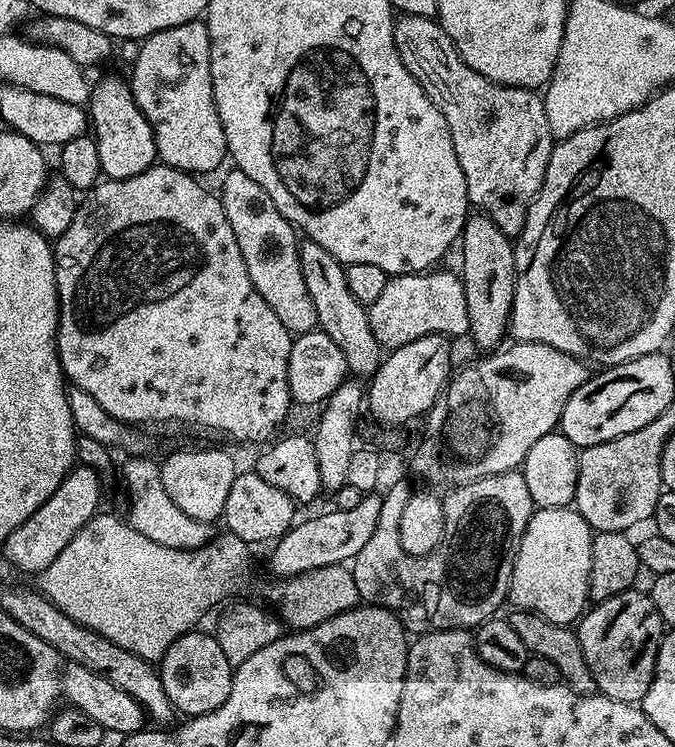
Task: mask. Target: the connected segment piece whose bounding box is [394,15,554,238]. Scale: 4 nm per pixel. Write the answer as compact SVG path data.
M401 15L396 20L394 46L398 46L398 54L406 70L414 74L422 90L426 90L438 110L442 110L442 118L446 118L450 126L454 154L458 154L462 174L466 174L469 205L489 216L498 226L498 230L513 238L519 236L528 213L528 205L532 203L544 181L554 143L550 122L546 122L541 93L530 88L511 88L495 84L490 82L490 78L478 74L478 70L470 70L470 66L462 62L454 42L430 16Z

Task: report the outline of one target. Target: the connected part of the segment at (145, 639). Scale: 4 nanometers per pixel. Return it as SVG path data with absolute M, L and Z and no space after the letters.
M97 514L90 522L86 522L86 526L82 526L82 530L78 530L78 534L74 534L70 546L66 546L66 550L62 550L62 554L58 554L58 558L54 558L54 562L50 562L50 566L46 566L46 570L39 573L39 591L43 592L44 597L50 602L54 602L54 606L58 606L58 610L62 610L64 614L70 614L70 618L74 618L82 626L102 634L102 638L110 638L110 642L122 646L122 650L130 650L149 662L158 662L164 657L166 650L170 650L170 646L174 646L174 642L178 642L178 638L182 638L182 634L193 631L199 625L196 623L208 611L213 611L217 607L216 596L220 596L220 584L224 584L224 580L228 580L228 584L232 584L232 572L236 572L236 540L232 540L232 532L224 530L221 531L221 536L220 533L213 535L212 539L200 548L158 546L158 542L150 542L150 538L146 538L146 534L138 534L138 530L131 528L127 519L120 517L119 520L116 516L104 515Z

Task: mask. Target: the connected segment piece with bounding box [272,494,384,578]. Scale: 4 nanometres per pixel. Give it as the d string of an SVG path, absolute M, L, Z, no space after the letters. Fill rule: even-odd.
M368 494L362 502L358 502L358 506L354 506L354 510L336 508L325 516L318 517L316 524L312 520L302 521L303 519L293 523L288 533L275 541L273 547L276 549L272 552L272 568L277 572L276 576L298 576L320 567L355 560L358 550L362 550L362 546L366 546L366 542L374 534L374 526L378 526L383 505L383 499L379 495Z

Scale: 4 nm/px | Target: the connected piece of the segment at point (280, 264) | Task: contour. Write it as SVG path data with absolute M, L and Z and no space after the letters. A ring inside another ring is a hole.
M233 167L232 172L224 176L224 181L218 187L218 195L222 202L222 210L226 210L226 219L234 230L234 238L238 238L238 250L242 250L242 262L246 262L246 270L250 274L250 282L254 290L274 310L278 322L286 326L286 330L293 334L310 332L317 327L314 302L310 302L310 290L306 290L306 278L302 278L302 266L298 262L298 232L289 220L274 206L270 194L250 178L242 169Z

